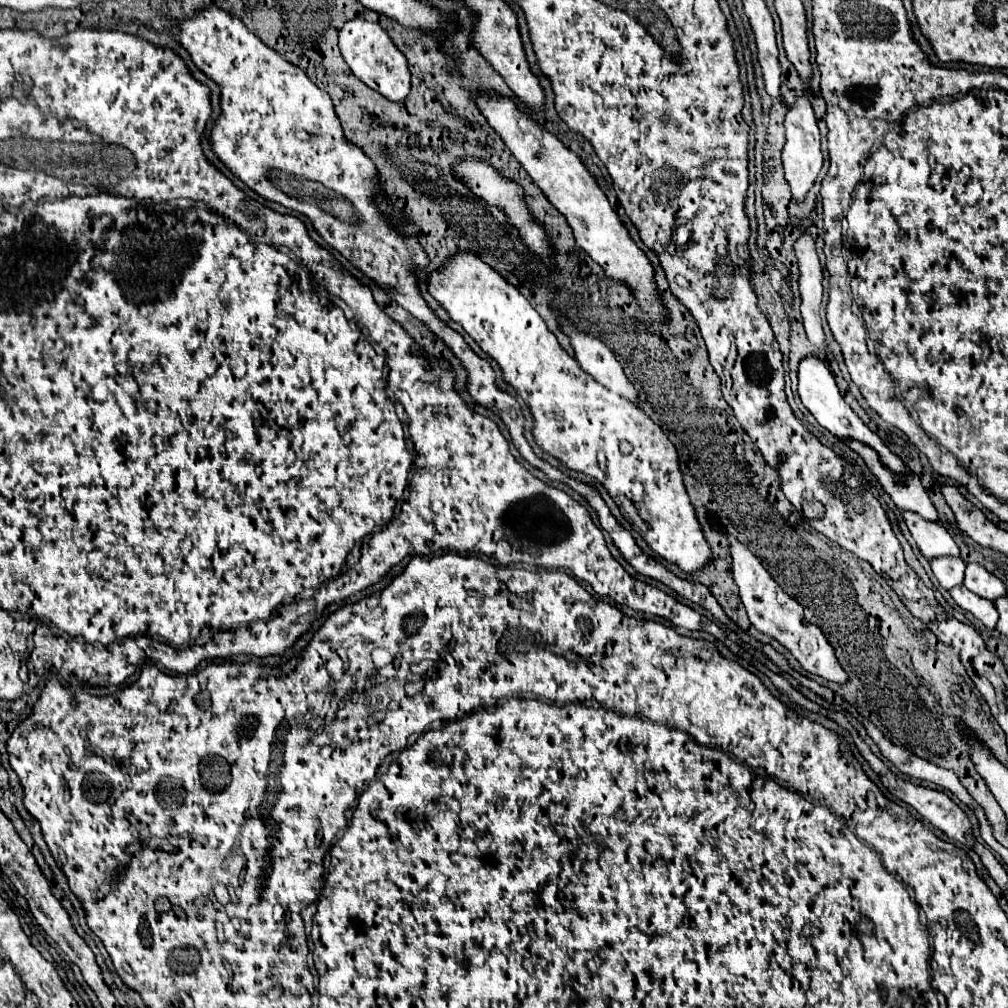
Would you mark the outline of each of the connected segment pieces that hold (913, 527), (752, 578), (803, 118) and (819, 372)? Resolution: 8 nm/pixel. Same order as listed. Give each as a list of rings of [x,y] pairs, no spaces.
[[[903,511],[903,519],[919,547],[925,559],[937,559],[937,557],[961,557],[961,551],[949,531],[941,523],[923,521],[923,517],[915,513]]]
[[[731,535],[727,539],[729,539],[731,559],[733,559],[731,573],[737,583],[741,603],[745,605],[749,621],[755,625],[755,629],[775,637],[781,645],[785,645],[805,671],[839,684],[845,683],[848,675],[839,665],[834,649],[831,649],[831,645],[827,643],[819,627],[805,621],[803,607],[775,583],[775,579],[767,573],[761,561],[743,543],[739,543]]]
[[[799,97],[795,107],[787,111],[785,117],[785,147],[783,147],[783,167],[785,167],[785,179],[791,185],[791,193],[797,201],[803,201],[807,193],[811,191],[821,167],[823,167],[823,153],[821,153],[821,135],[819,127],[813,115],[813,109],[807,101],[807,97]]]
[[[809,355],[801,361],[799,365],[799,397],[801,403],[813,413],[813,417],[819,421],[821,427],[825,427],[831,435],[835,435],[839,441],[859,441],[863,445],[867,445],[869,449],[873,449],[879,455],[879,461],[883,467],[887,467],[891,473],[895,473],[897,477],[905,477],[911,475],[909,467],[903,463],[903,459],[899,455],[895,455],[873,431],[869,431],[867,425],[863,425],[863,421],[851,411],[851,407],[843,401],[843,395],[837,389],[837,383],[831,375],[831,371],[823,365],[823,361],[815,355]]]

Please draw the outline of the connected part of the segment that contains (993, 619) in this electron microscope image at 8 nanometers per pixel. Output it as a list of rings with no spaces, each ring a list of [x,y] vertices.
[[[963,585],[951,589],[949,593],[951,593],[951,597],[955,599],[955,603],[961,609],[973,613],[987,629],[995,629],[995,625],[997,625],[997,609],[995,609],[995,605],[991,601],[987,601],[987,599],[975,595],[975,593],[971,593]]]

